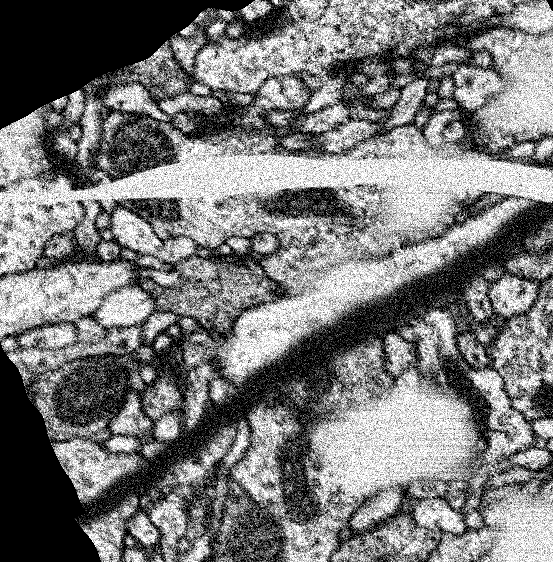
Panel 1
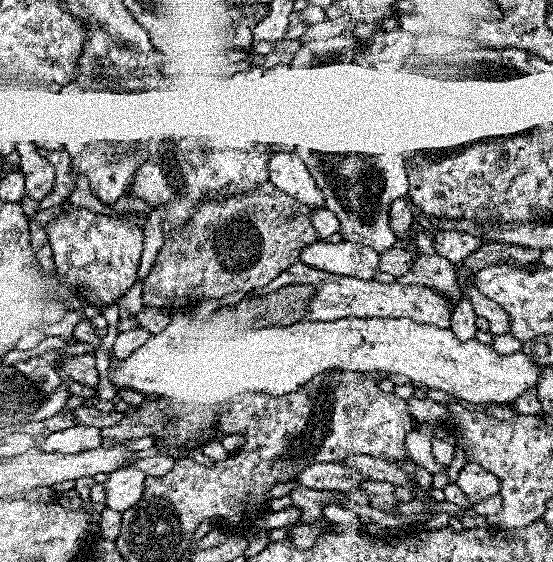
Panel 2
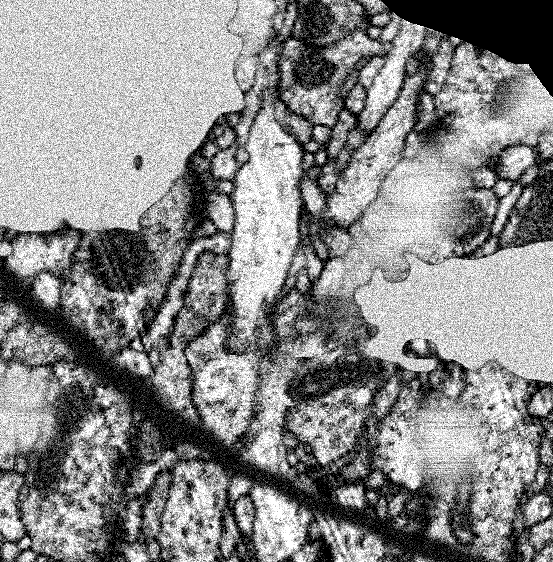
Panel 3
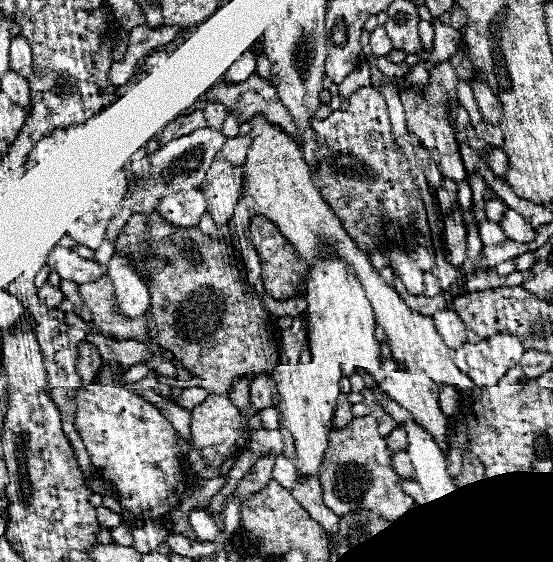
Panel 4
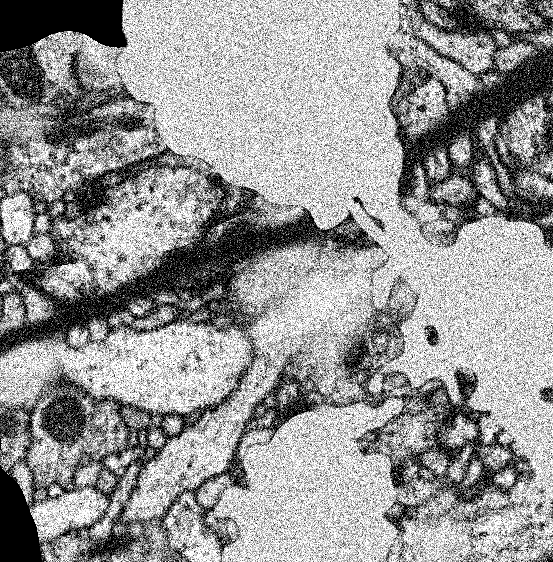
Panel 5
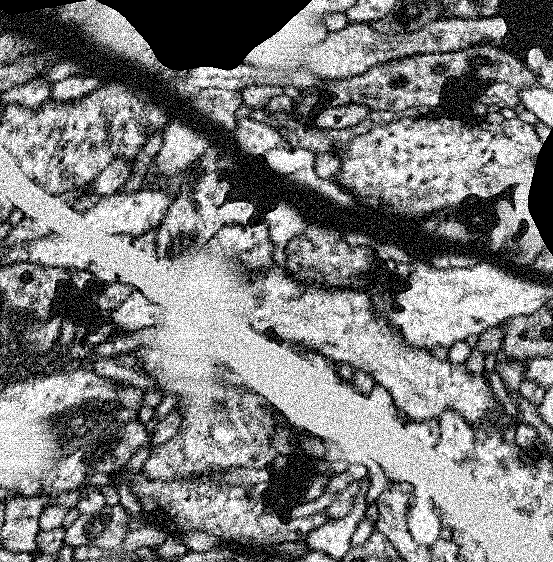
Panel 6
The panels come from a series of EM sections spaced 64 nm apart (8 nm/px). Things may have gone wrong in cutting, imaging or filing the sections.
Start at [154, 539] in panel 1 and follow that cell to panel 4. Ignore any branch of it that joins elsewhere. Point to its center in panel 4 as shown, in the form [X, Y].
[195, 550]

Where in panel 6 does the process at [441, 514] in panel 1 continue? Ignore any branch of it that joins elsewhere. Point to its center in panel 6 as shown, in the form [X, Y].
[255, 96]

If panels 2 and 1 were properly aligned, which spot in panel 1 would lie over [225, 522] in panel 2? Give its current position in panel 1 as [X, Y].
[213, 133]

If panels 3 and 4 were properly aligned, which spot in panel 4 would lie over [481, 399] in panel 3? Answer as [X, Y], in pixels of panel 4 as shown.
[519, 147]

